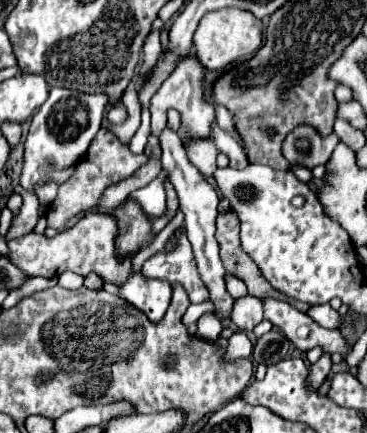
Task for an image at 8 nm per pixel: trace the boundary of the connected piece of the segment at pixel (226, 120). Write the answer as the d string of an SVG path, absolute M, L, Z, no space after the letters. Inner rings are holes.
M213 105L216 113L216 120L220 127L227 127L230 133L235 133L234 138L237 140L238 144L243 147L241 138L235 128L235 120L230 112L224 106Z

